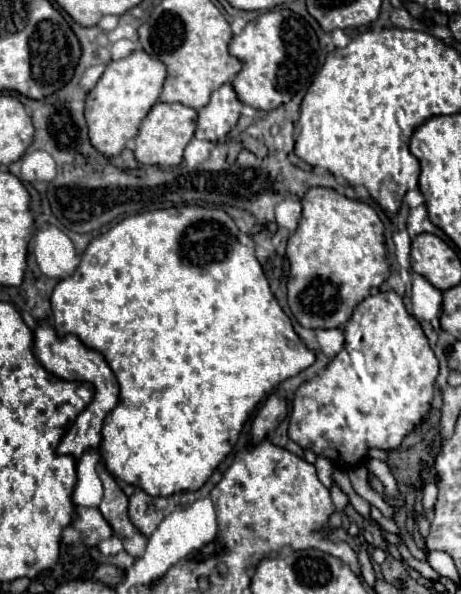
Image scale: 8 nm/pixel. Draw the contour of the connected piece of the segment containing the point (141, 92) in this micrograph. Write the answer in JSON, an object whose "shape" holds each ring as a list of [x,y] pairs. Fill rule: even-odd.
{"shape":[[[137,49],[123,59],[111,61],[85,101],[85,119],[89,125],[91,145],[99,153],[119,155],[127,141],[137,135],[145,115],[159,101],[165,79],[167,67],[161,61],[149,57],[143,49]]]}

